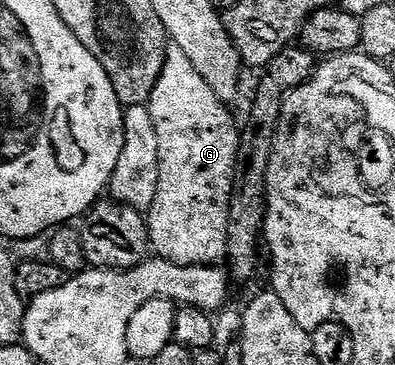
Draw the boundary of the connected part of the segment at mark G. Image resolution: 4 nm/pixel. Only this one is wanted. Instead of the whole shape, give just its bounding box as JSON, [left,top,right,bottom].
[147,43,239,266]

